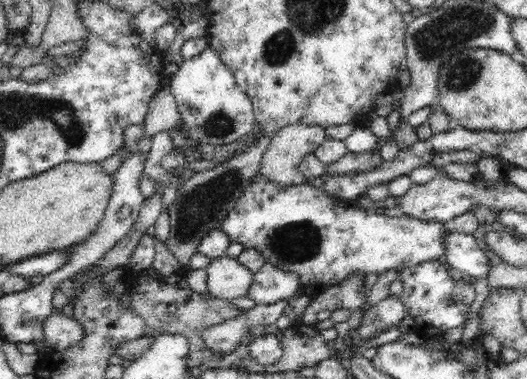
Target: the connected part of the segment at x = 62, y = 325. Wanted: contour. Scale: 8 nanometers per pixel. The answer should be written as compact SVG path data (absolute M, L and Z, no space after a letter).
M55 310L47 316L42 327L45 342L60 352L76 345L84 337L83 327L76 320Z

